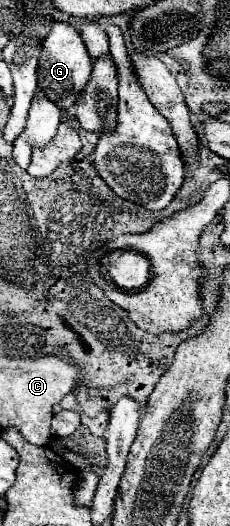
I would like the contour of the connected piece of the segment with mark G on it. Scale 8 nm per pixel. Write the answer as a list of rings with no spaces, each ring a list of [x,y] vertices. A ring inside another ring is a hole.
[[[52,21],[50,31],[42,41],[38,57],[38,87],[48,99],[52,99],[60,109],[68,109],[78,99],[88,75],[92,73],[92,59],[80,39],[80,33],[72,27],[70,21]],[[82,65],[82,67],[80,67]]]

